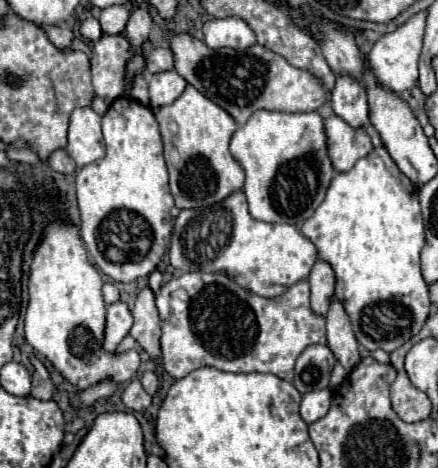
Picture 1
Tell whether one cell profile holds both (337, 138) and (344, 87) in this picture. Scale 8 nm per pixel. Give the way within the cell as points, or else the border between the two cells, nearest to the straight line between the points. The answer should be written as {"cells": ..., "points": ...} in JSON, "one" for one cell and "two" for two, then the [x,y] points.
{"cells":"two","points":[[334,114],[345,119],[346,123],[353,124],[354,127],[359,127],[360,125],[368,127]]}

